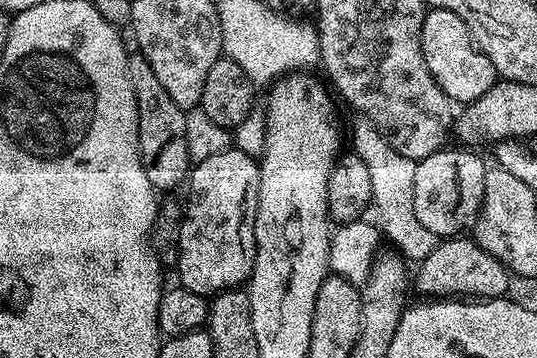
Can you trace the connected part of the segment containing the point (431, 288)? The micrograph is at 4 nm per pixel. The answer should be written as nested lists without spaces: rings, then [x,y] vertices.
[[[460,234],[454,238],[440,239],[429,258],[418,261],[419,273],[414,273],[413,288],[427,298],[478,298],[498,300],[508,295],[507,287],[513,281],[512,273],[493,254],[481,250],[474,238]]]

